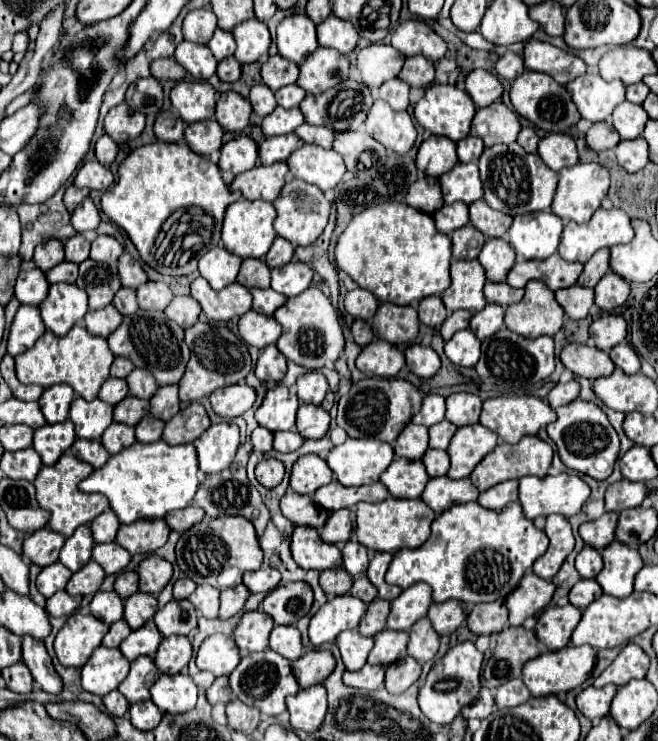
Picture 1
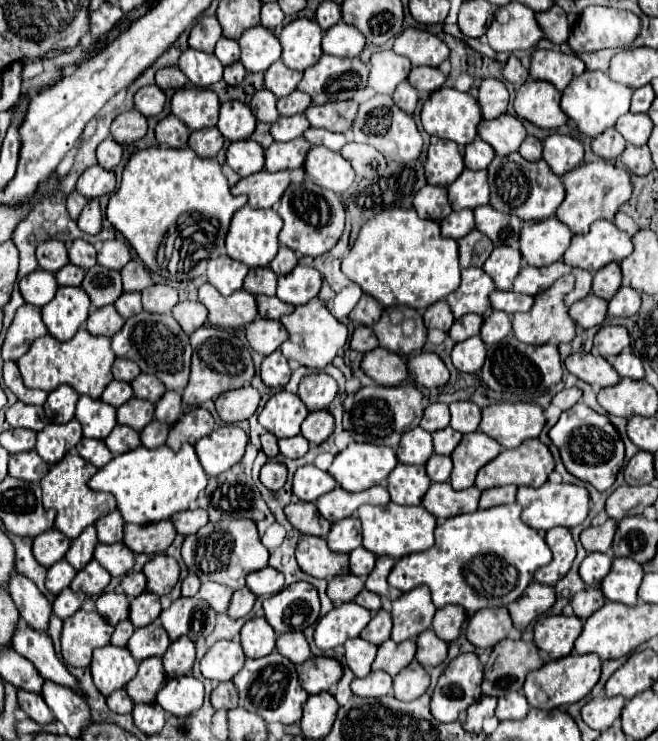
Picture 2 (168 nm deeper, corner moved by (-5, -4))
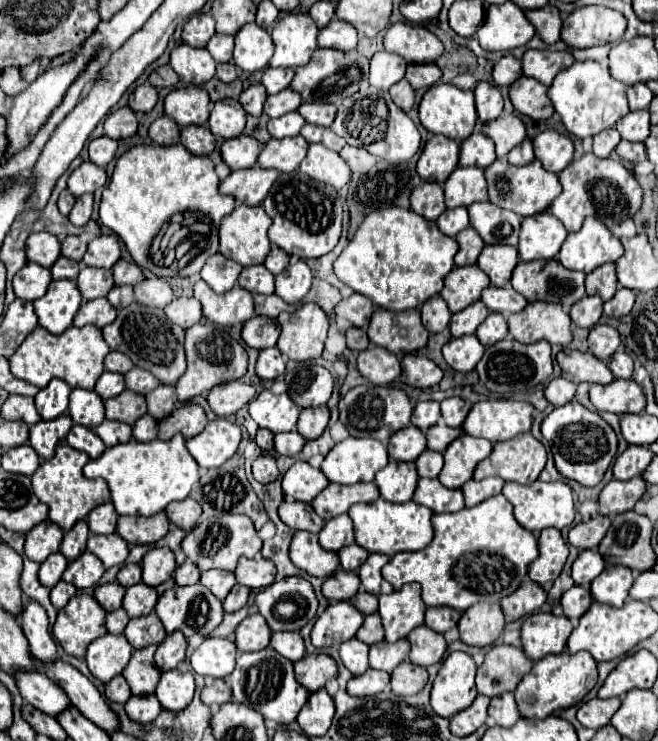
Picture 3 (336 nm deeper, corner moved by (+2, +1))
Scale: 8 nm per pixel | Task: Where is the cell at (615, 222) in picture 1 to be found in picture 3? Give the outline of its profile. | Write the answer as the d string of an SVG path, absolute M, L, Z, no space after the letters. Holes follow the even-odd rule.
M586 218L578 232L568 234L556 260L570 270L588 274L602 264L616 262L622 254L620 240L596 218Z

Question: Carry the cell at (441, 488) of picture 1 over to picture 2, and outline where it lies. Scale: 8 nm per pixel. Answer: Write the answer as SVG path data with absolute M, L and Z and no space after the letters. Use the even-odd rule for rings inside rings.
M431 483L427 495L423 497L423 507L437 515L437 519L449 519L459 513L477 511L481 491L477 487L469 487L463 491L455 491L449 483Z

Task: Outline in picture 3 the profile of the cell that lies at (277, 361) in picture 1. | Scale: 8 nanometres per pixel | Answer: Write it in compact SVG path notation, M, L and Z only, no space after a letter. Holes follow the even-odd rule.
M268 348L268 350L262 350L260 356L258 356L258 362L256 362L256 374L262 378L262 380L274 380L276 376L280 376L284 372L284 358L280 354L278 348Z

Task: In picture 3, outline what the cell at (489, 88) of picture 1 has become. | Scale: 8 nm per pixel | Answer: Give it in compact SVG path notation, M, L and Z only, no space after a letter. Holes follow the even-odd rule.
M480 82L474 94L476 94L476 110L478 110L480 122L490 122L502 114L504 100L500 90L494 84Z

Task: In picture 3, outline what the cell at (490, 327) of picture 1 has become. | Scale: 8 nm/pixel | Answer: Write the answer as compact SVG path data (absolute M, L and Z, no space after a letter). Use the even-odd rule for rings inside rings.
M488 314L488 318L478 326L476 336L484 348L488 348L494 342L504 340L508 336L508 326L506 326L504 314Z

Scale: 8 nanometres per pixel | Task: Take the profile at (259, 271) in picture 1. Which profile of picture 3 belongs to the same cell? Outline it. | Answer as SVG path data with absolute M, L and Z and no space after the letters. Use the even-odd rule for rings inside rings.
M262 264L244 268L240 272L238 284L252 294L266 294L266 296L274 294L274 276Z

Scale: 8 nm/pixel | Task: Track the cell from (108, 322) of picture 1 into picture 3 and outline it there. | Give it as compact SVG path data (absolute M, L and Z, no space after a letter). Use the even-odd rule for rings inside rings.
M98 298L98 300L90 300L90 302L82 302L78 314L74 316L74 326L86 326L86 324L94 324L98 328L104 328L108 324L112 324L116 318L116 310L114 306L110 306L110 302L106 298Z

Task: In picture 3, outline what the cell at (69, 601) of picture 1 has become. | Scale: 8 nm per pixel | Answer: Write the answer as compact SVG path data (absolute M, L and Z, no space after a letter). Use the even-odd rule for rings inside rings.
M60 580L60 582L50 590L50 600L52 600L52 604L60 610L60 608L64 608L64 606L68 604L68 600L70 600L74 594L76 594L76 588L74 588L72 584Z

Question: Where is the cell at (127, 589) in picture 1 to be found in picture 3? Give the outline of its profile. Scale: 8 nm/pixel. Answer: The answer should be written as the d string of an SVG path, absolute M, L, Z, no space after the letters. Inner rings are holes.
M124 564L122 570L118 572L118 582L122 586L126 586L126 588L142 582L142 568L140 568L140 564Z

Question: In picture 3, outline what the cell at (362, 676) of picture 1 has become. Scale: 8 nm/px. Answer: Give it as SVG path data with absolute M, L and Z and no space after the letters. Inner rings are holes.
M366 670L366 674L356 676L348 682L348 694L350 696L374 696L382 692L390 682L390 674L382 670Z

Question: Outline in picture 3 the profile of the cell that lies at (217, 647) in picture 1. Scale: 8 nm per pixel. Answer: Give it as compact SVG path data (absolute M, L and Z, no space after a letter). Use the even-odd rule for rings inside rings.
M206 638L190 656L192 668L204 678L226 678L234 670L236 644L230 638Z

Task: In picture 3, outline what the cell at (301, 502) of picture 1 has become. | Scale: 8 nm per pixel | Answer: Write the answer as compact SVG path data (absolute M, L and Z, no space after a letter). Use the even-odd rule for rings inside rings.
M284 500L278 514L280 514L280 520L292 530L306 530L306 532L318 534L324 526L324 520L312 510L310 504L304 504L304 502Z

